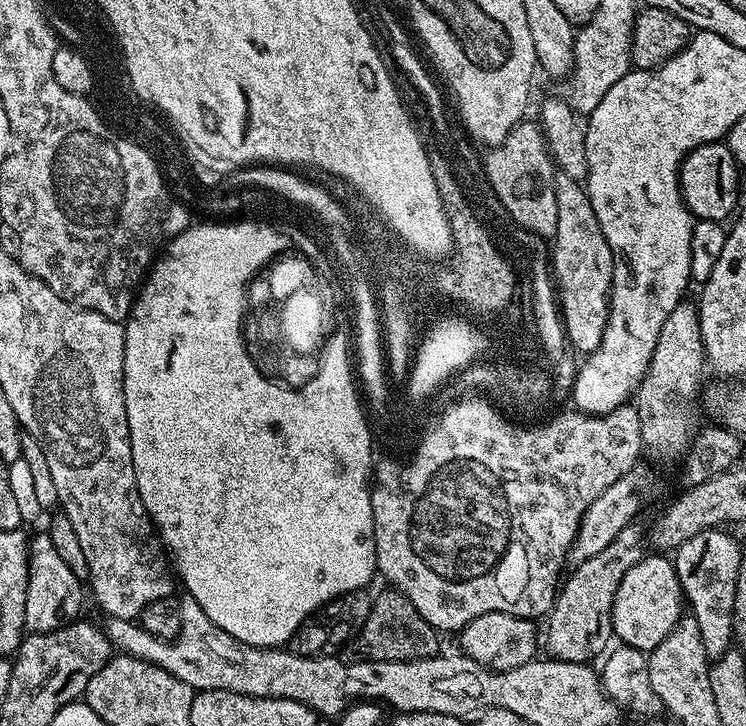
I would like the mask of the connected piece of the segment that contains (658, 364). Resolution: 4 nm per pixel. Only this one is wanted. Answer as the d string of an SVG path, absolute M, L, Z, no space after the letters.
M683 300L671 311L669 318L662 326L662 332L658 338L651 362L647 372L637 388L634 397L634 407L639 414L639 425L642 427L642 438L645 449L662 458L677 458L689 447L694 434L692 428L692 410L689 406L692 398L699 393L702 370L706 364L704 358L704 344L701 342L701 328L699 311L688 300Z

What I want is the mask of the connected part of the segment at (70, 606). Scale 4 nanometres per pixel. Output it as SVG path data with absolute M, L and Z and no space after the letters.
M46 534L32 536L28 549L28 585L26 586L25 629L33 632L53 632L63 624L71 624L81 615L80 607L86 600L85 585L70 571L70 566L62 562L54 542Z

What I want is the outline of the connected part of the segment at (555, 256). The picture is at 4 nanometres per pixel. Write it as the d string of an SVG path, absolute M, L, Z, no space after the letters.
M557 175L554 202L558 206L558 230L550 244L550 267L558 289L560 314L564 318L564 335L573 349L577 348L580 354L587 354L596 349L598 342L602 342L602 330L606 330L608 295L612 293L612 251L602 234L602 226L598 226L594 206L583 183L569 176Z

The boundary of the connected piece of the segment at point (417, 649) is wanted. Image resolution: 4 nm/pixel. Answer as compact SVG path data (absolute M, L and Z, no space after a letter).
M387 590L375 597L370 618L362 626L362 630L347 645L349 657L356 660L425 660L441 651L441 633L414 610L408 597L402 592Z

